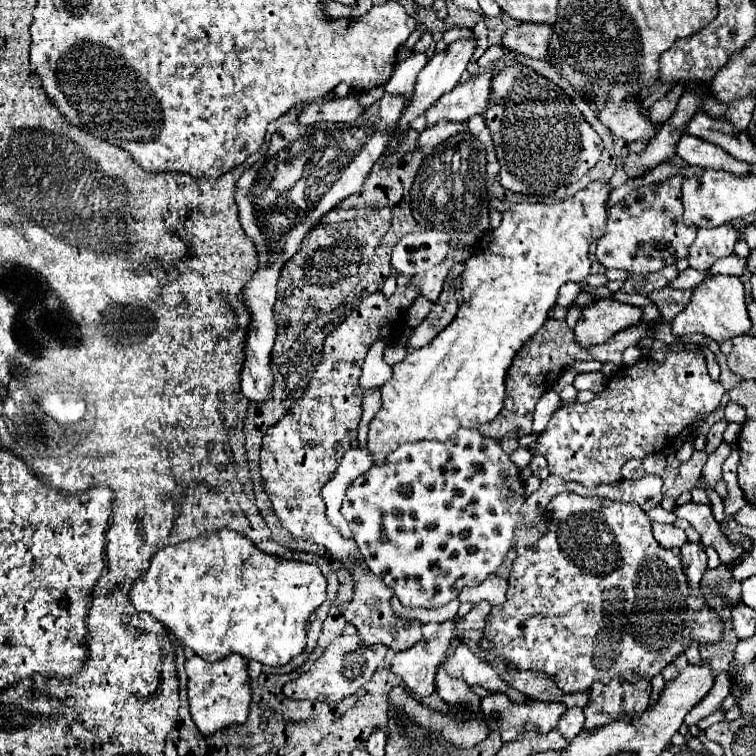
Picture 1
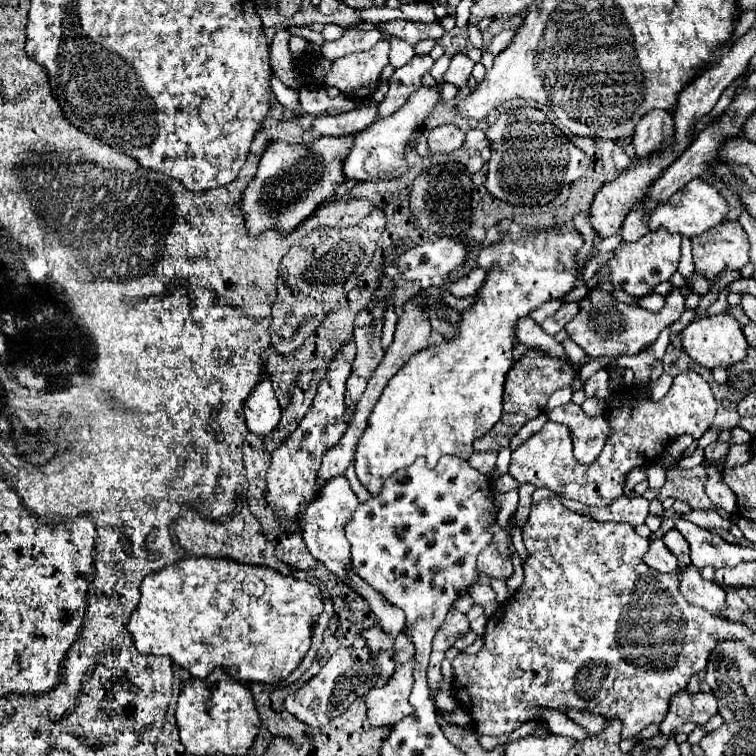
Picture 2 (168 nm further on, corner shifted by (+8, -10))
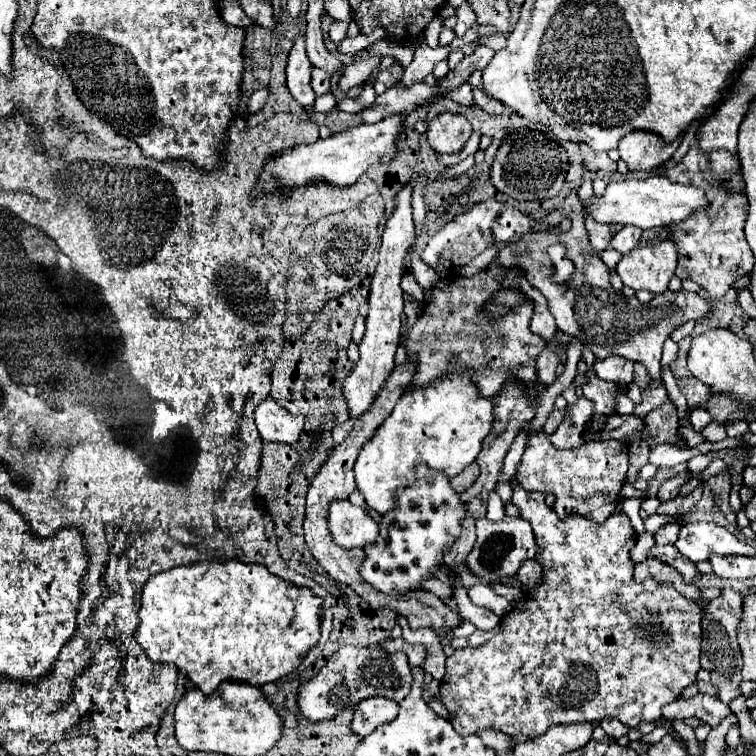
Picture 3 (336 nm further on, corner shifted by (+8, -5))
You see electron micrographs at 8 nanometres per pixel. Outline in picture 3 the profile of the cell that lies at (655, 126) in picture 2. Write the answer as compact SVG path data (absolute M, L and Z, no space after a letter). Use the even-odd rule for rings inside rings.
M630 132L626 134L626 138L620 140L618 152L620 152L620 158L626 162L626 166L632 172L634 170L650 172L650 168L658 168L666 160L670 160L678 144L680 140L666 144L662 138L656 138L656 134Z

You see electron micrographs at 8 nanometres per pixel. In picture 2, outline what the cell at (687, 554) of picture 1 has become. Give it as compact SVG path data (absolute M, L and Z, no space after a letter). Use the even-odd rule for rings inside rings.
M670 529L668 535L664 535L662 541L664 541L666 547L678 557L678 567L680 567L680 571L684 571L684 567L692 565L692 561L690 561L690 547L688 547L688 541L686 541L676 529Z

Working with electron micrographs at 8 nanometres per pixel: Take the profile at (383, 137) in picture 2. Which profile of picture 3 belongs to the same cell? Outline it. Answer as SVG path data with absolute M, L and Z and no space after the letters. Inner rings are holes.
M388 116L376 124L360 124L356 128L334 134L326 140L292 146L292 148L286 148L284 152L270 156L264 162L264 168L258 176L256 186L250 192L250 200L258 200L262 196L288 198L294 188L312 186L318 182L324 182L336 188L348 188L356 184L356 180L368 170L368 166L372 166L374 162L382 158L390 160L396 154L396 142L398 142L402 120L404 116Z

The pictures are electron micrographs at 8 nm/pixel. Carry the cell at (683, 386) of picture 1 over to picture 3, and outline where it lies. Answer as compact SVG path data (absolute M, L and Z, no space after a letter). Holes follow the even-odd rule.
M544 432L528 438L516 478L524 490L538 490L556 496L554 510L560 518L580 514L604 522L616 510L616 496L624 486L628 470L628 446L617 440L588 441L576 450L556 450Z

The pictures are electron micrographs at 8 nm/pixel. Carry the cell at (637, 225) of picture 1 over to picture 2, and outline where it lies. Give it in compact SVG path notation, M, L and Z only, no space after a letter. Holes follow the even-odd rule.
M660 227L660 231L648 231L636 243L620 241L620 245L614 249L614 257L598 271L598 275L610 277L614 289L622 289L632 297L648 295L658 283L668 281L676 273L680 261L680 239L680 235L672 235Z

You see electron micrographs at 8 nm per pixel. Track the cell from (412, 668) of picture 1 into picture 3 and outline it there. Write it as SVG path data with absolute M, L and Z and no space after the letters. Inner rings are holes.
M366 698L364 702L354 706L354 718L352 718L352 732L358 738L368 736L376 726L384 722L392 722L398 714L398 704L388 698Z

